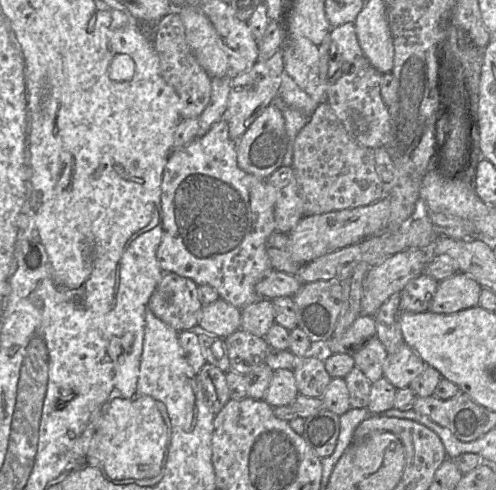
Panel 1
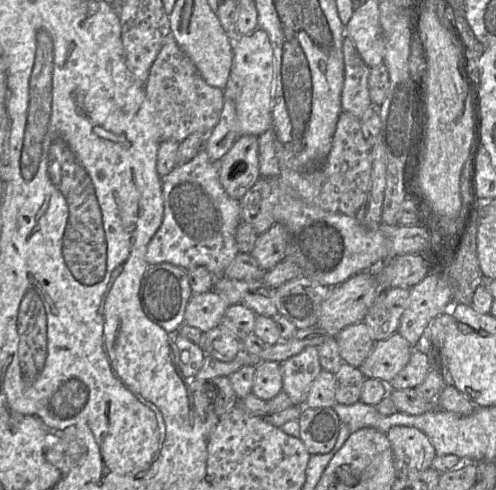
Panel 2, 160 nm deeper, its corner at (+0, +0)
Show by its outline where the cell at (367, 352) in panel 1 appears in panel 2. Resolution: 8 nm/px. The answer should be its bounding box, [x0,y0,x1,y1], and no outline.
[335,321,376,368]

